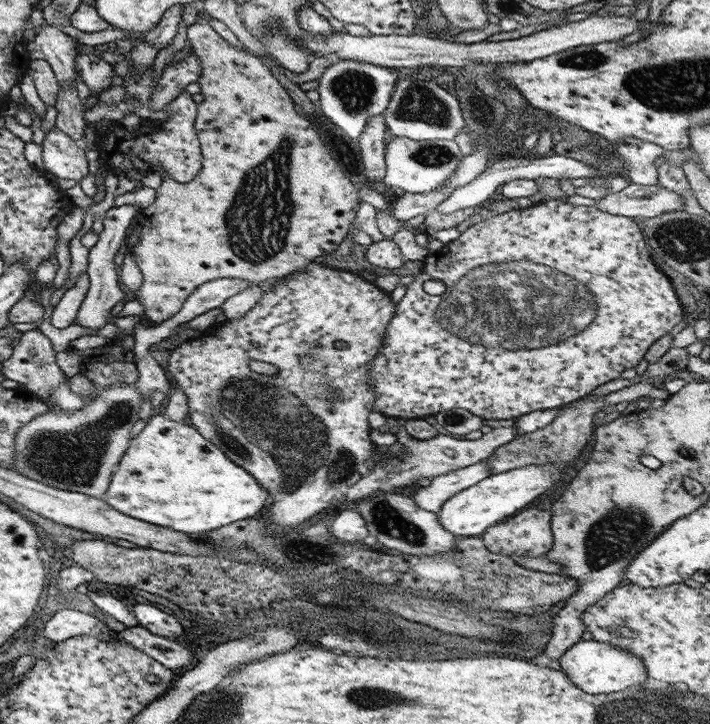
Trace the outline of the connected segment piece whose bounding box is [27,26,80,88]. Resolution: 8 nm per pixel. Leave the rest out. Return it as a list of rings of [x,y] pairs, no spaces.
[[[40,26],[34,41],[27,45],[33,59],[44,59],[51,64],[55,78],[62,88],[76,85],[76,55],[79,42],[66,36],[55,26]]]

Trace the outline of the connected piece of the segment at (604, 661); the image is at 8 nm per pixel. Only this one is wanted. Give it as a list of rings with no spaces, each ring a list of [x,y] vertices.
[[[580,639],[574,646],[568,648],[559,658],[561,670],[572,680],[574,686],[584,690],[586,694],[610,694],[632,686],[640,686],[648,680],[642,658],[634,656],[626,648],[612,646],[598,640]]]

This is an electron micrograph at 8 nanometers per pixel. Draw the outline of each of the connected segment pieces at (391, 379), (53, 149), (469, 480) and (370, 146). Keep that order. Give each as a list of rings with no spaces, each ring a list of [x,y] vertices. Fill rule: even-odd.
[[[550,199],[526,209],[513,209],[470,226],[458,239],[443,244],[440,250],[429,252],[422,261],[422,272],[414,276],[406,288],[406,295],[395,306],[394,317],[385,328],[380,353],[372,359],[368,371],[370,380],[374,382],[371,412],[378,413],[381,420],[423,419],[435,416],[438,412],[462,408],[482,419],[505,422],[517,420],[531,412],[570,406],[603,383],[619,378],[626,368],[638,366],[651,347],[667,336],[686,315],[673,288],[673,280],[654,262],[636,219],[602,212],[595,206],[573,205]],[[428,280],[444,282],[444,294],[428,296],[423,290],[423,284]]]
[[[54,126],[42,140],[42,170],[59,180],[80,181],[89,176],[88,160],[81,144]]]
[[[486,458],[476,464],[432,477],[430,485],[417,489],[412,499],[422,510],[437,513],[440,507],[456,493],[492,474],[488,467],[490,467],[490,462]]]
[[[378,114],[368,120],[362,136],[358,138],[362,160],[365,164],[365,174],[370,182],[383,180],[386,174],[386,129],[384,114]]]

